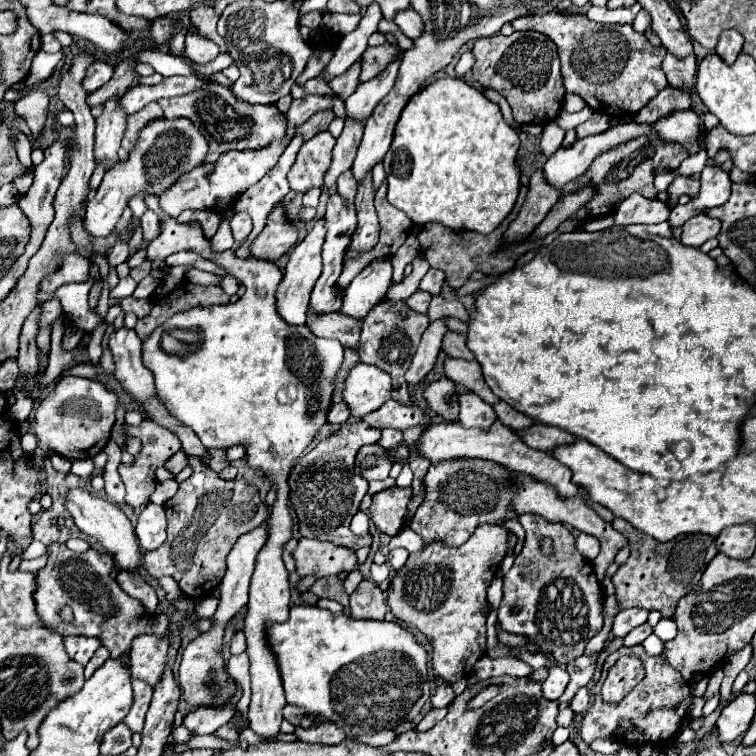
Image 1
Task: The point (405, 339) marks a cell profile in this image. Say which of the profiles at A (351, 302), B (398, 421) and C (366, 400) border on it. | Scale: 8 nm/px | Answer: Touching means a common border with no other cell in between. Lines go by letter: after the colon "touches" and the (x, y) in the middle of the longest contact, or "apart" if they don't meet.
A: touches (368, 311)
B: touches (401, 403)
C: touches (383, 371)

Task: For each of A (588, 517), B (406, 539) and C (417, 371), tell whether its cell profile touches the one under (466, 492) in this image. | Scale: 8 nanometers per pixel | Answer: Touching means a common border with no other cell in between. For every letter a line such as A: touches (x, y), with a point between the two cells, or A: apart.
A: touches (513, 498)
B: touches (416, 533)
C: apart

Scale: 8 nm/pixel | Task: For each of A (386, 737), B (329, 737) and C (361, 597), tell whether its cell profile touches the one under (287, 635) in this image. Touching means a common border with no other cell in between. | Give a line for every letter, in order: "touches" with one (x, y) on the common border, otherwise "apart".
A: touches (375, 732)
B: touches (337, 726)
C: touches (367, 619)

